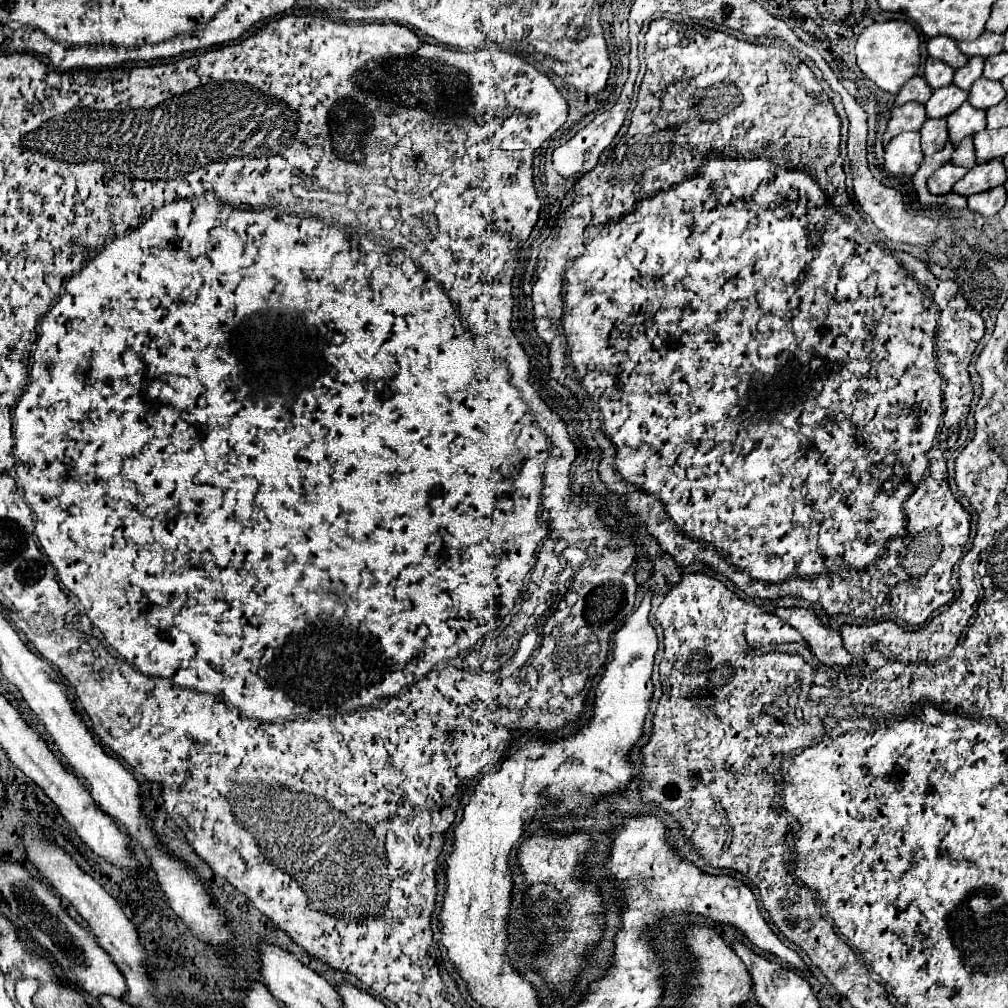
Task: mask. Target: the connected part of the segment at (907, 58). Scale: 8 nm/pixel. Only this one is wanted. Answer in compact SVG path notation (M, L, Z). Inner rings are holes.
M884 21L864 29L856 43L856 59L860 71L874 81L882 91L898 93L900 87L918 73L920 67L920 37L906 21Z

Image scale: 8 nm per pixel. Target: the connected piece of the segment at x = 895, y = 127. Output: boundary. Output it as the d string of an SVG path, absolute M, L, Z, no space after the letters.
M906 103L906 105L900 105L900 107L894 107L892 109L892 117L890 117L890 123L888 123L888 129L884 133L884 145L904 133L904 131L920 131L920 127L924 125L926 121L926 111L924 111L924 105L922 103Z

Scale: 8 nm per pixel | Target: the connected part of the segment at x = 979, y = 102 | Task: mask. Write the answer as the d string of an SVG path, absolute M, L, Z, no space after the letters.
M980 77L970 89L968 103L972 107L976 107L976 109L988 109L992 105L998 105L1004 97L1006 97L1006 91L1004 91L1000 81L992 81L992 79Z

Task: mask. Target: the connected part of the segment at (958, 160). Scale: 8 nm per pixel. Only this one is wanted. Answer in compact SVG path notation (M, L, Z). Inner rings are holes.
M966 137L966 139L960 141L960 145L952 153L950 161L956 163L956 165L960 165L960 167L966 167L966 169L972 169L976 165L976 153L974 153L972 137Z

